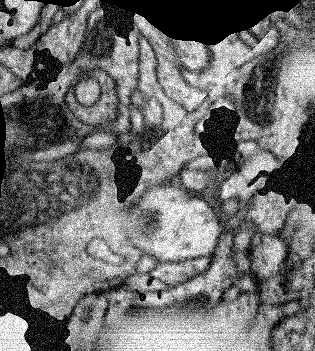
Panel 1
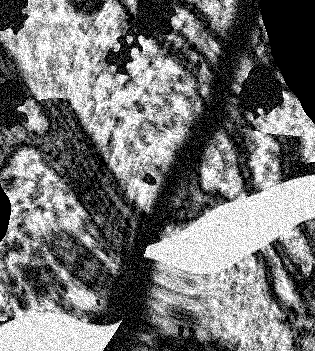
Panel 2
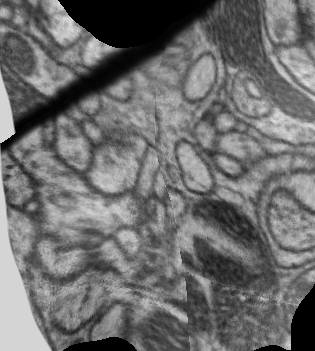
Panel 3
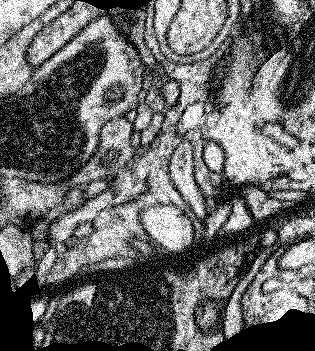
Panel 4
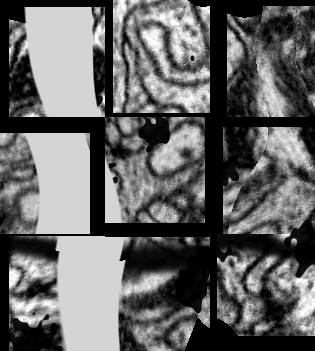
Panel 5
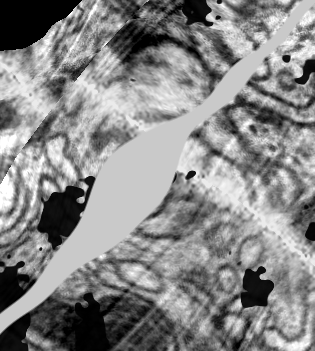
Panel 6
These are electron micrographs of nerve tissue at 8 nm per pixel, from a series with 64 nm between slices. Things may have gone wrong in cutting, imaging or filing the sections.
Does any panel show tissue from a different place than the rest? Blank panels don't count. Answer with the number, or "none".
2

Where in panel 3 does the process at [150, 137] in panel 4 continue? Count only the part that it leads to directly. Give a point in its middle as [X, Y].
[206, 139]

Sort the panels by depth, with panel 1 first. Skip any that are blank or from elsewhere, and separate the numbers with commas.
1, 5, 3, 6, 4

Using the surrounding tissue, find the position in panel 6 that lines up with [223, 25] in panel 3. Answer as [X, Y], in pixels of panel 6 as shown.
[153, 327]

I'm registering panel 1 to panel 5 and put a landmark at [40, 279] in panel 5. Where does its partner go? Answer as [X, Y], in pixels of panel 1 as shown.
[119, 276]

